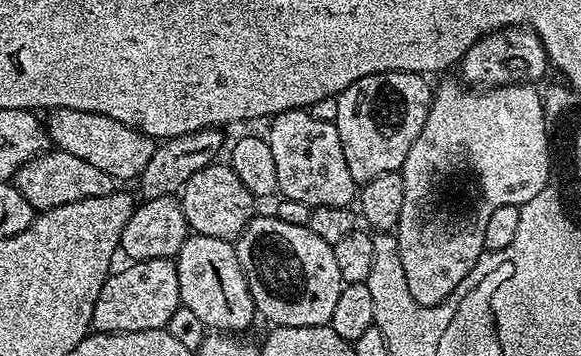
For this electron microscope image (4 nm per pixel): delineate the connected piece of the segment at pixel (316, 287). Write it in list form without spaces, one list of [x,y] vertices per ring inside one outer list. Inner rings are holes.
[[[256,216],[234,239],[237,260],[247,277],[249,292],[258,317],[268,318],[268,323],[276,326],[325,326],[333,316],[337,296],[341,296],[345,283],[337,266],[334,248],[321,236],[313,236],[306,224],[286,222],[283,218],[262,218]]]

